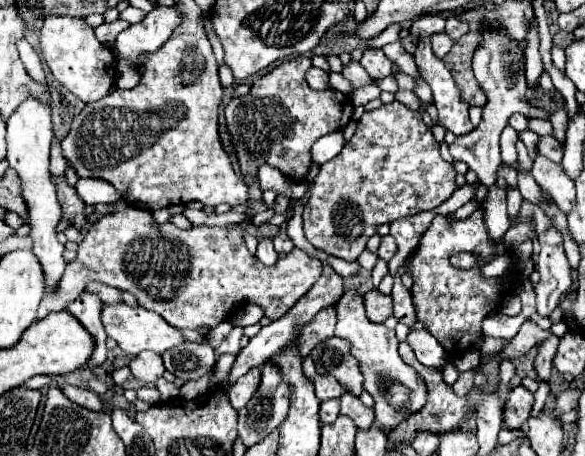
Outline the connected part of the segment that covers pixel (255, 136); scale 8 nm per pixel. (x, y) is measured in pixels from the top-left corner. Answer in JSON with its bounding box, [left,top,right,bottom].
[224,57,354,183]

